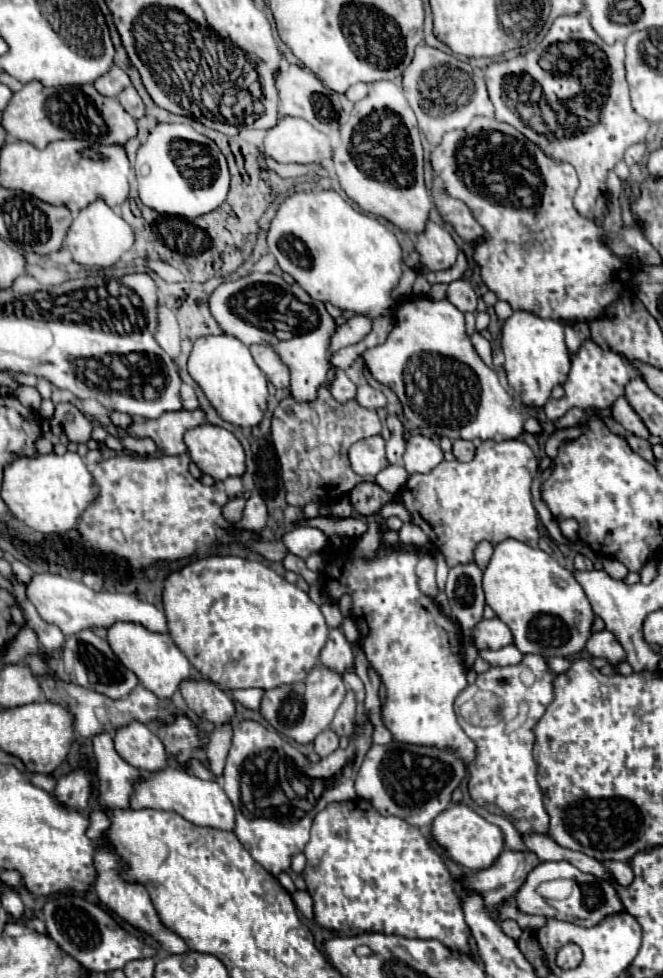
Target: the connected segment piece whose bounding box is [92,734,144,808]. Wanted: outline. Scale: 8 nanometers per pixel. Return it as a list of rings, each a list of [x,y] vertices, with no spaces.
[[[98,734],[92,738],[94,754],[98,760],[96,780],[100,806],[108,808],[128,808],[134,786],[144,778],[144,772],[124,762],[114,750],[112,734]]]

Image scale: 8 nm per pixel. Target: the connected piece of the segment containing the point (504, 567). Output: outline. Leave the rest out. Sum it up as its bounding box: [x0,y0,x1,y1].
[484,540,594,656]

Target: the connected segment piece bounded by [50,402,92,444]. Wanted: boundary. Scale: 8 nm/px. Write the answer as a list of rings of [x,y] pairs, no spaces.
[[[70,402],[56,404],[56,412],[54,412],[54,418],[50,420],[50,424],[60,424],[70,442],[80,444],[80,442],[90,440],[90,432],[92,432],[90,420],[86,420],[82,416],[82,412]]]

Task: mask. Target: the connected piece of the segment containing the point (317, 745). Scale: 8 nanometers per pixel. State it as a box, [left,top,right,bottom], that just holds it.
[314,728,338,758]

